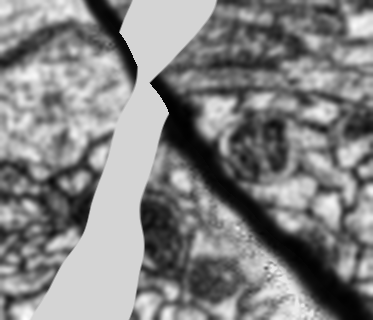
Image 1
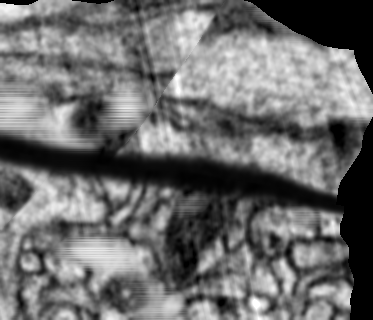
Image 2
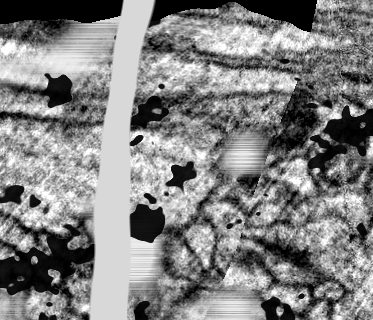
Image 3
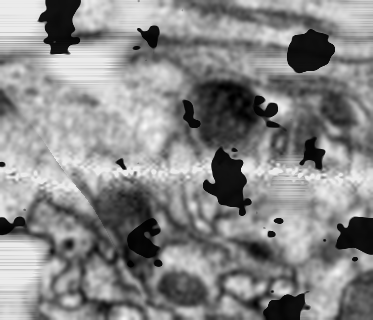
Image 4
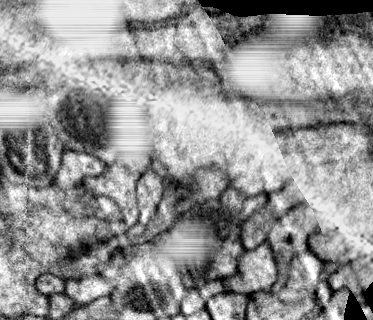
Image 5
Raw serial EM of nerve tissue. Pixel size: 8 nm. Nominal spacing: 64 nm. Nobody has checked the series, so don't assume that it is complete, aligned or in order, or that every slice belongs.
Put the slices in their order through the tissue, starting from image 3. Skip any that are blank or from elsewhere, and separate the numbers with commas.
3, 5, 4, 2, 1

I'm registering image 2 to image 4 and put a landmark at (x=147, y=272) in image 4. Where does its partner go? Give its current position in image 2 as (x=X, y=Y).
(x=161, y=287)

